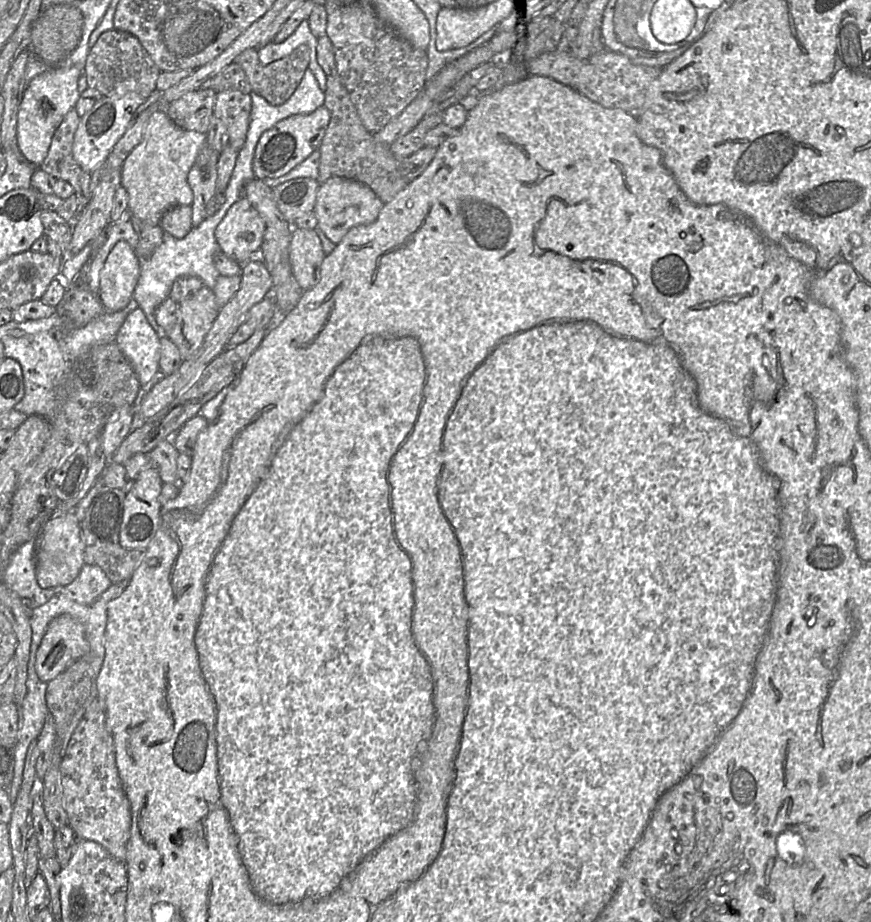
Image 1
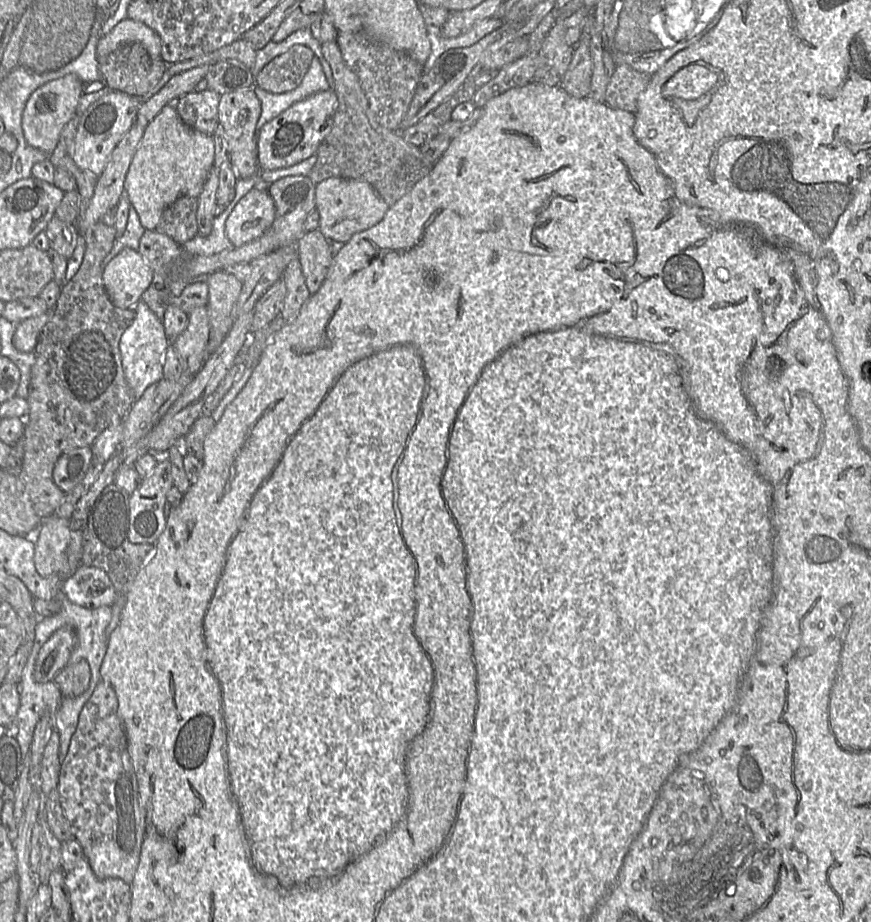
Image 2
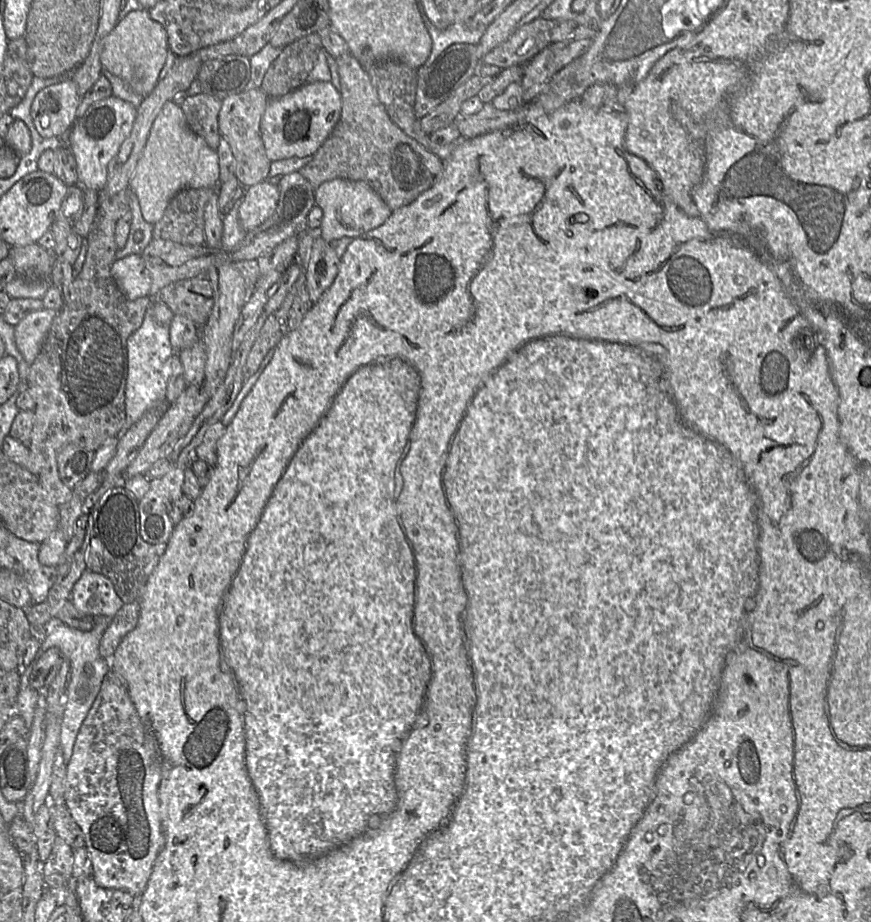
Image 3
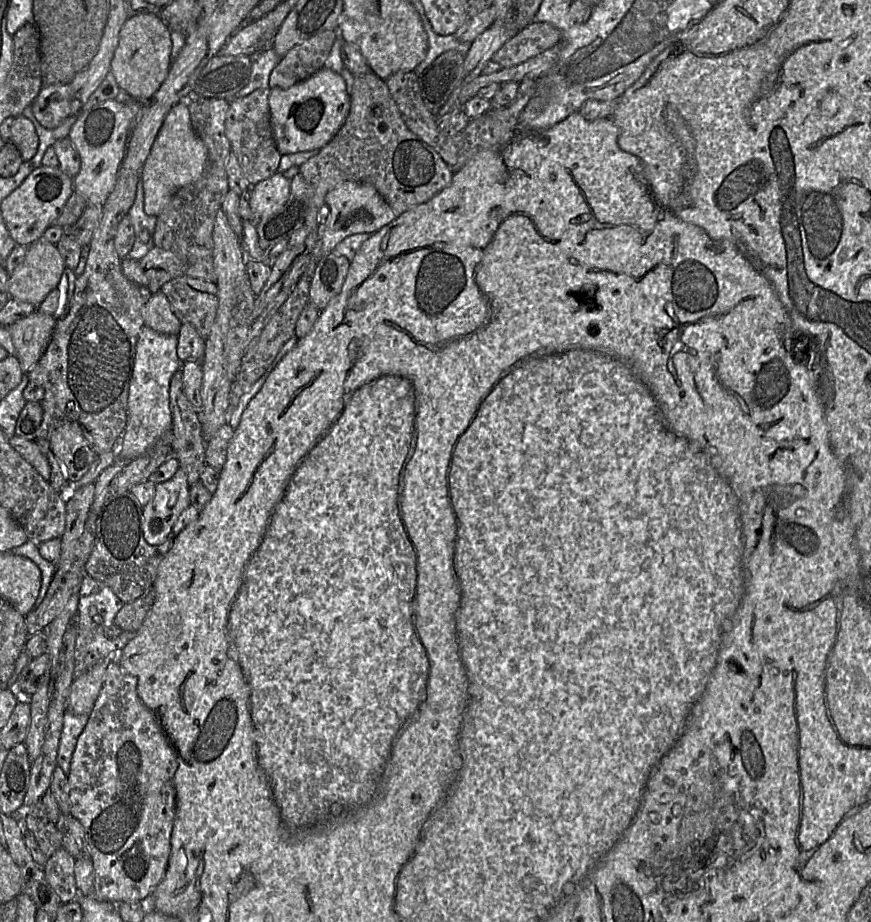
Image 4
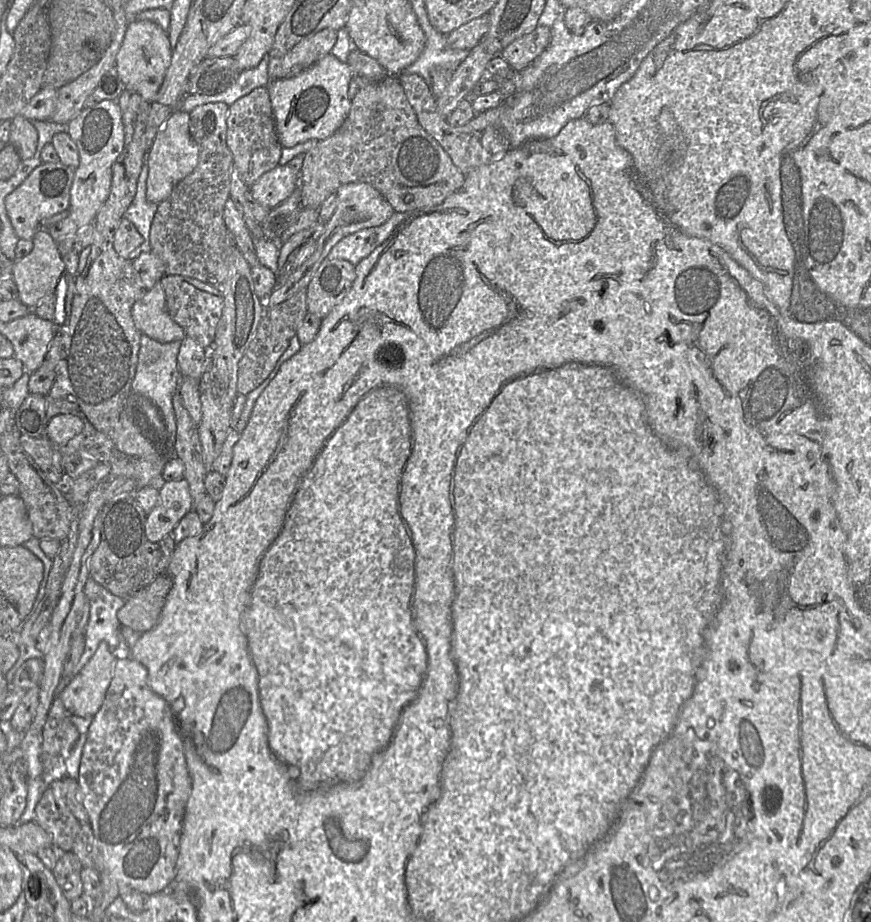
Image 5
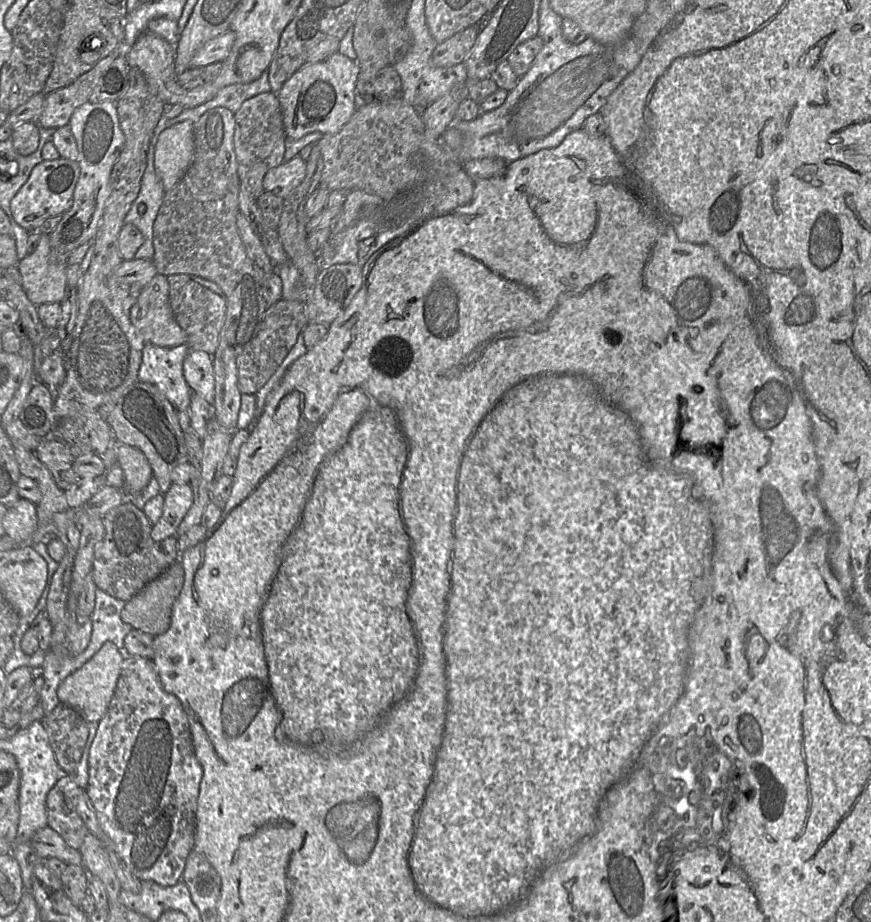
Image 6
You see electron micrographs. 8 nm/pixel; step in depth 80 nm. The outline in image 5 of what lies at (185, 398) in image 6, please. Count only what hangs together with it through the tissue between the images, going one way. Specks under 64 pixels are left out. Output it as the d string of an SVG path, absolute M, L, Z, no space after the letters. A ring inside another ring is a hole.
M141 334L137 369L136 369L134 380L132 382L132 391L142 394L143 396L150 399L161 412L169 433L174 437L174 445L175 445L175 433L176 433L176 420L175 420L174 409L172 405L172 397L179 390L181 376L182 376L181 372L179 371L178 362L177 362L179 348L180 348L180 341L161 343L151 339L150 337L144 334Z

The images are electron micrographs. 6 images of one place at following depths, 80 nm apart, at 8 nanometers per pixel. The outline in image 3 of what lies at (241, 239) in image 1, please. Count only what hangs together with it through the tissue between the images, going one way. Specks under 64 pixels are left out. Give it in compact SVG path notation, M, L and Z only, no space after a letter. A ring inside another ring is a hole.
M268 178L246 189L238 208L239 222L245 231L252 231L275 212L279 200L278 179Z

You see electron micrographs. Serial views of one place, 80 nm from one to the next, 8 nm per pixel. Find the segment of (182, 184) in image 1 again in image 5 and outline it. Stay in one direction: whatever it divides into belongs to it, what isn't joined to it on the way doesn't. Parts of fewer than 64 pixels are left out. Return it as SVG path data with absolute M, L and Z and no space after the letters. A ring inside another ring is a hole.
M176 109L157 132L147 154L146 199L149 202L160 204L167 199L178 182L189 175L197 166L199 150L190 135L189 122L189 114Z

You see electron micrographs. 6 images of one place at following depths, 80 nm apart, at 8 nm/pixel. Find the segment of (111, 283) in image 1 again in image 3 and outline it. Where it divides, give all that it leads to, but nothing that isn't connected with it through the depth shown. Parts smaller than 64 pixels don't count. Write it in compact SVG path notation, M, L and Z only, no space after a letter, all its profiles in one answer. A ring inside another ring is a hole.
M130 254L116 259L111 274L128 299L135 300L149 294L151 275L141 255Z

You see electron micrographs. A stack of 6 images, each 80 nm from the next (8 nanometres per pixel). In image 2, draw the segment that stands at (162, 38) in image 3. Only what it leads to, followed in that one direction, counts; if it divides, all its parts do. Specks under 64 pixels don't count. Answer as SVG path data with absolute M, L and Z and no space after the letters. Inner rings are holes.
M130 18L120 21L109 33L99 39L96 46L97 57L105 57L117 46L131 42L142 44L153 58L160 58L159 35L146 24Z

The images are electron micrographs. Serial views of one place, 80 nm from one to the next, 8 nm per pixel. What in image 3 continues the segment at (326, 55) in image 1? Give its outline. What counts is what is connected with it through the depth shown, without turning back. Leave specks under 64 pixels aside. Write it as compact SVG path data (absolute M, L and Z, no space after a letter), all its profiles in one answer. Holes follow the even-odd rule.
M343 54L335 61L340 77L341 117L300 173L314 190L336 178L359 180L371 185L392 211L410 204L440 179L444 161L391 120L369 74L357 59Z

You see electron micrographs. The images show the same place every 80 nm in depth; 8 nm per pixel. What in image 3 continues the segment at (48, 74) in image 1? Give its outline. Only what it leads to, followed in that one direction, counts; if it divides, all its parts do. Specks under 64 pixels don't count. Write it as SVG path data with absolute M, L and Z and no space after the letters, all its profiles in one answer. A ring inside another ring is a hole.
M72 80L40 90L30 108L32 122L43 138L67 135L76 121L80 97Z

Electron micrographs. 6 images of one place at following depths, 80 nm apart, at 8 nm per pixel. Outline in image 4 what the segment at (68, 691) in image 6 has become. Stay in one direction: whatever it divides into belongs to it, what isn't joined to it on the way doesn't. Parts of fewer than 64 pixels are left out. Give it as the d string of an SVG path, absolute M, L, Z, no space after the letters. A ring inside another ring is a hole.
M99 661L74 678L67 699L68 710L74 714L91 713L103 686L109 661Z

